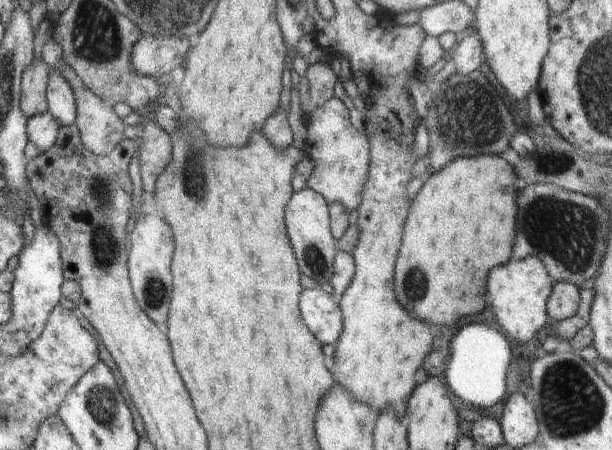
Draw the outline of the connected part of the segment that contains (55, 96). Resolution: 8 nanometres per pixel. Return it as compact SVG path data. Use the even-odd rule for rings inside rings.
M52 70L48 91L49 114L60 125L75 125L77 121L76 94L70 89L64 77Z

